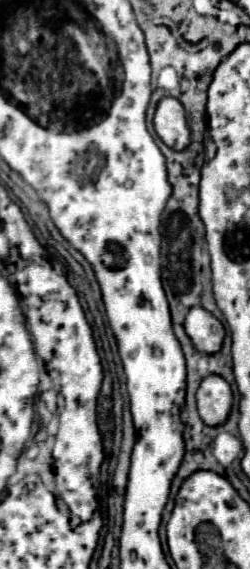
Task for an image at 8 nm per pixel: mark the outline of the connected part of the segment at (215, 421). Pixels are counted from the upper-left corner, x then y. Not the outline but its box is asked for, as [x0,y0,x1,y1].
[197,374,233,426]

